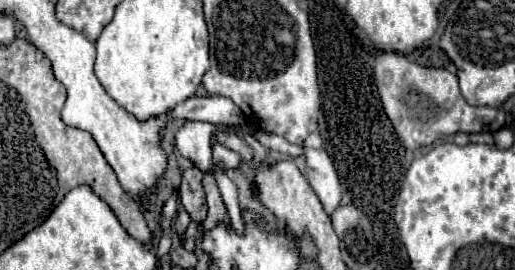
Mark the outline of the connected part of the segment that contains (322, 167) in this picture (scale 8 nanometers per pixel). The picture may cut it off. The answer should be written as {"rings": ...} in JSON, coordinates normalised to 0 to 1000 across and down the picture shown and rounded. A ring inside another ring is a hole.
{"rings":[[[592,548],[592,593],[596,593],[592,652],[604,696],[612,704],[631,785],[647,793],[662,748],[662,685],[643,585],[635,578],[631,556]]]}

